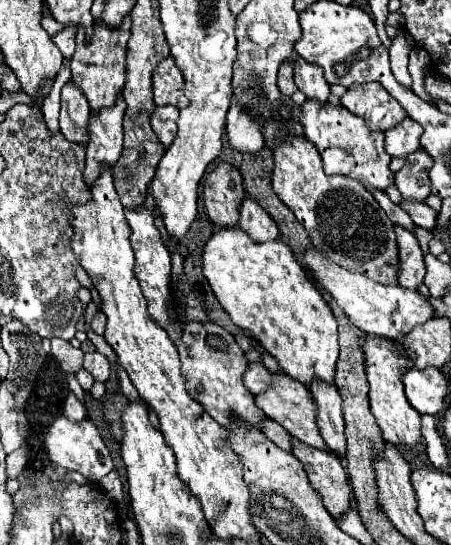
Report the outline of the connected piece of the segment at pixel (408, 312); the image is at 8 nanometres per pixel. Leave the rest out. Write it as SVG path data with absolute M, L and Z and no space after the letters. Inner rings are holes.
M311 251L303 255L303 263L315 275L315 279L335 297L339 307L345 311L349 321L365 333L373 333L385 339L403 339L413 327L429 321L433 317L431 303L415 289L405 289L399 285L381 285L373 279L367 279L361 273L351 273L331 259L327 259L321 251Z

